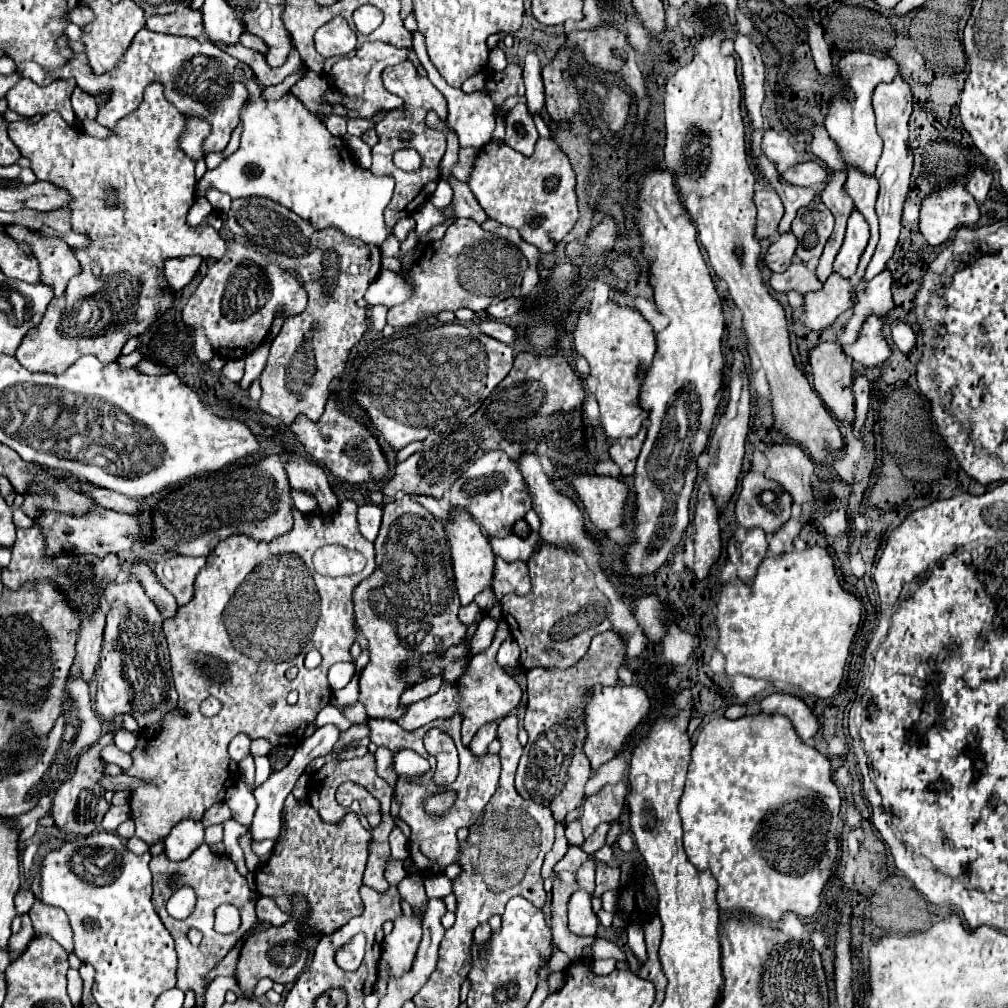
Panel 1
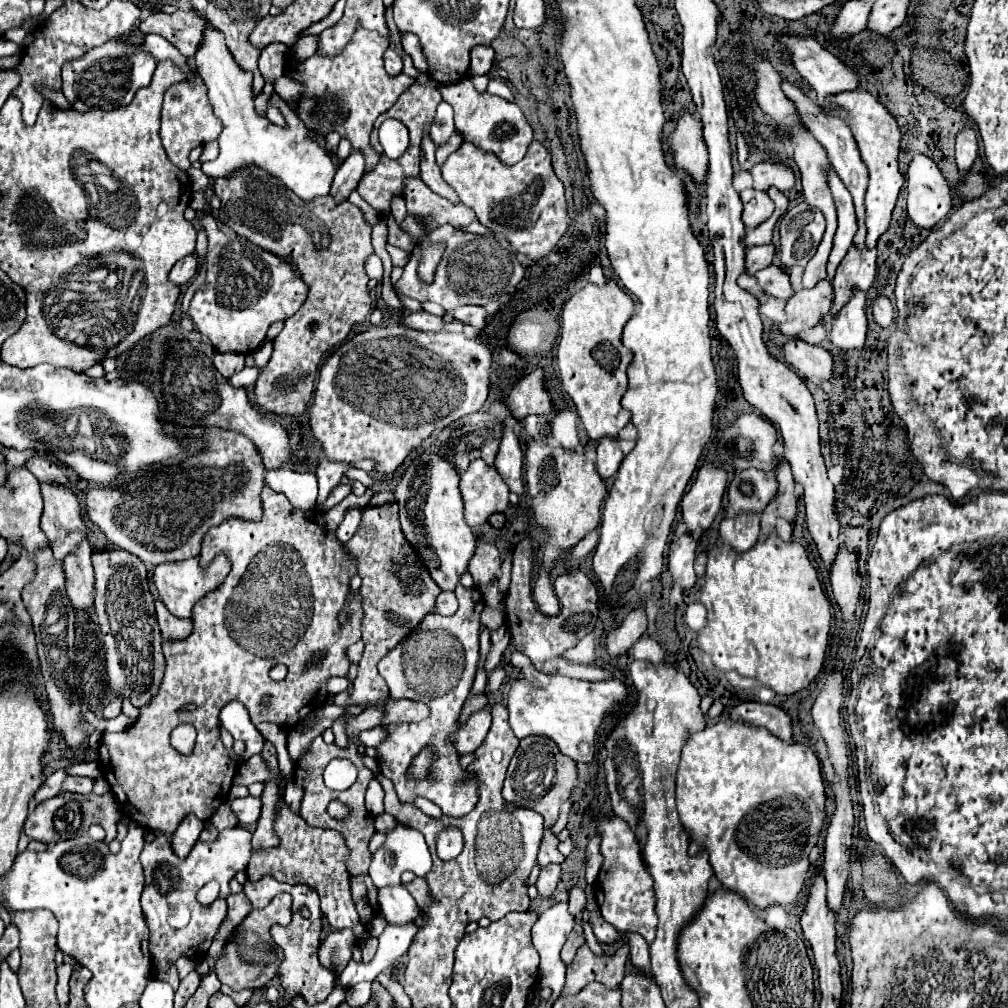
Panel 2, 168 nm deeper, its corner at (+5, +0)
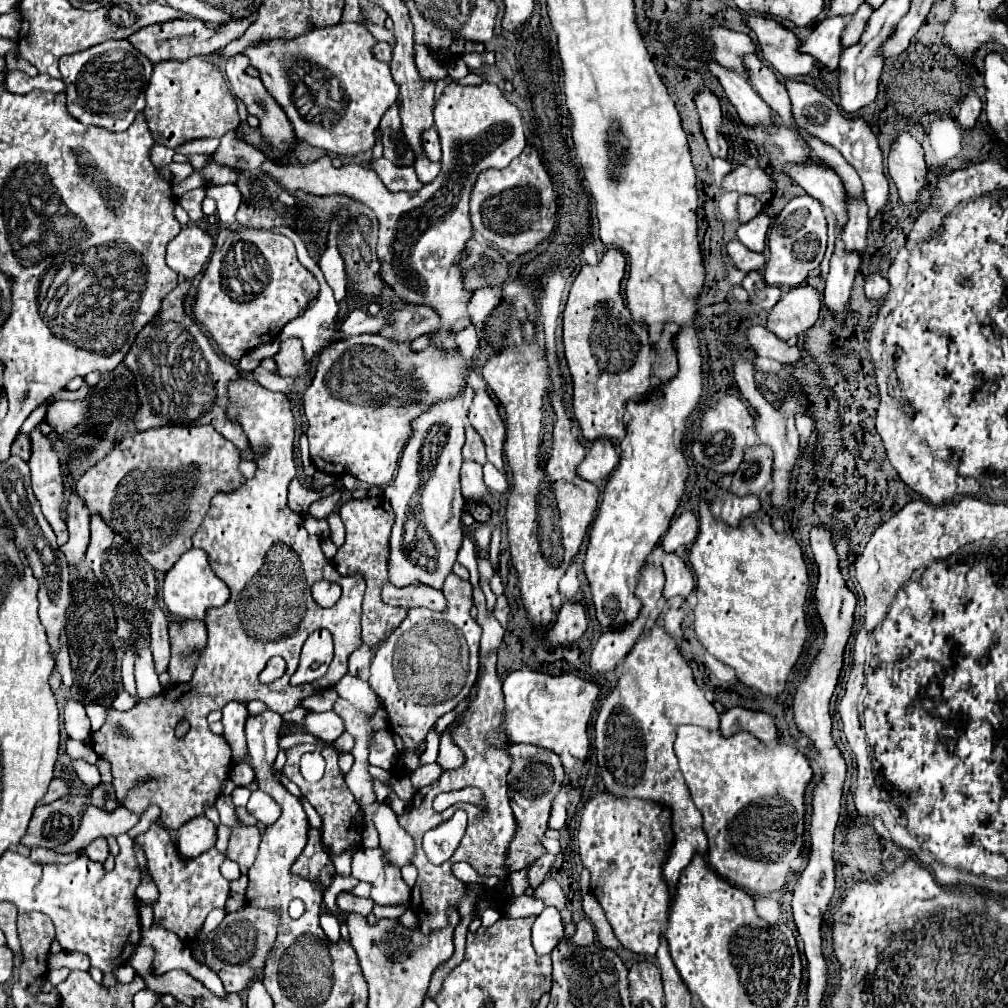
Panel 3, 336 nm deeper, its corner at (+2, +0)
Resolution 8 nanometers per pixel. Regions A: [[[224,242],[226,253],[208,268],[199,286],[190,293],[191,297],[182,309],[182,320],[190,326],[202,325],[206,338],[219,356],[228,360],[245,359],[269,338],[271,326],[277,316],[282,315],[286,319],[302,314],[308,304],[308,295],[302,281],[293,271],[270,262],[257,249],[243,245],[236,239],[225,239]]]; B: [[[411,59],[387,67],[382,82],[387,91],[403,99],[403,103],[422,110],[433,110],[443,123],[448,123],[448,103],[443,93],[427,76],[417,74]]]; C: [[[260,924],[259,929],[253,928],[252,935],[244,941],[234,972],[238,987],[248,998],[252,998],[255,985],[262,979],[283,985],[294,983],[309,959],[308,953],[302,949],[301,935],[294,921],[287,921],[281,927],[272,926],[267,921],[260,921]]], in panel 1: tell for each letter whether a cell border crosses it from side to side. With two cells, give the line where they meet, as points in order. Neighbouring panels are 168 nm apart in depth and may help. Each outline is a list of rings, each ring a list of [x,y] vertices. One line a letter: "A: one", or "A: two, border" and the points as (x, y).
A: one
B: one
C: one

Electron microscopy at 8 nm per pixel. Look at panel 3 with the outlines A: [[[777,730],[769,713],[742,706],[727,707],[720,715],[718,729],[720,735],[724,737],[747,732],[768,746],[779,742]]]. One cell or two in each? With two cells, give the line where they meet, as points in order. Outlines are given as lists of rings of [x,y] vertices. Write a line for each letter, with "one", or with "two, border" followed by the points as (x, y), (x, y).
A: one

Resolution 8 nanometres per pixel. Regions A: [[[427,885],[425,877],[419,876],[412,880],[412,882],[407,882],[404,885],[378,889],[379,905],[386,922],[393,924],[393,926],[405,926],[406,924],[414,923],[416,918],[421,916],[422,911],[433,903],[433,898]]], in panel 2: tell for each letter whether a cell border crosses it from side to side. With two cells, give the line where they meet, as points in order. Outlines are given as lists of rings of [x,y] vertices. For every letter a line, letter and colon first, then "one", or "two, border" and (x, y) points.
A: two, border (404, 885), (412, 898), (422, 910)

